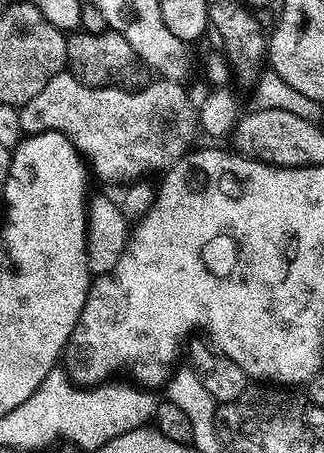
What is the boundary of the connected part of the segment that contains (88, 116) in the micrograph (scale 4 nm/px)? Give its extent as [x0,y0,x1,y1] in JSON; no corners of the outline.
[19,72,197,184]

